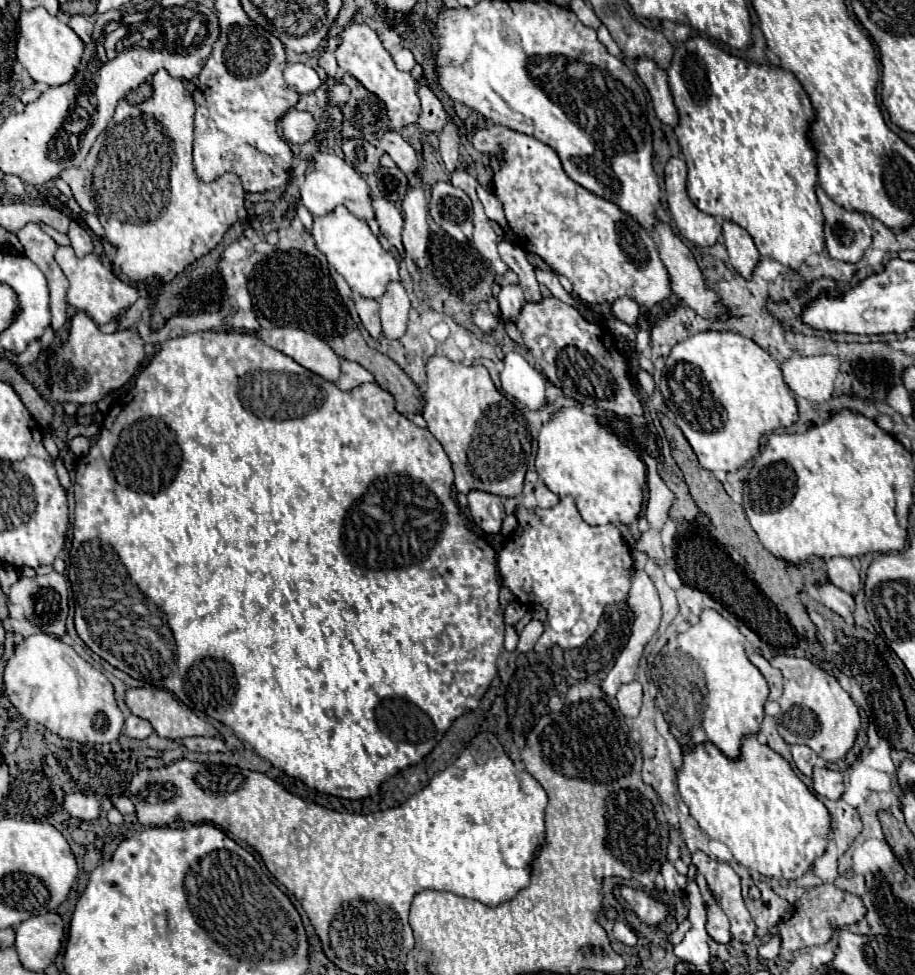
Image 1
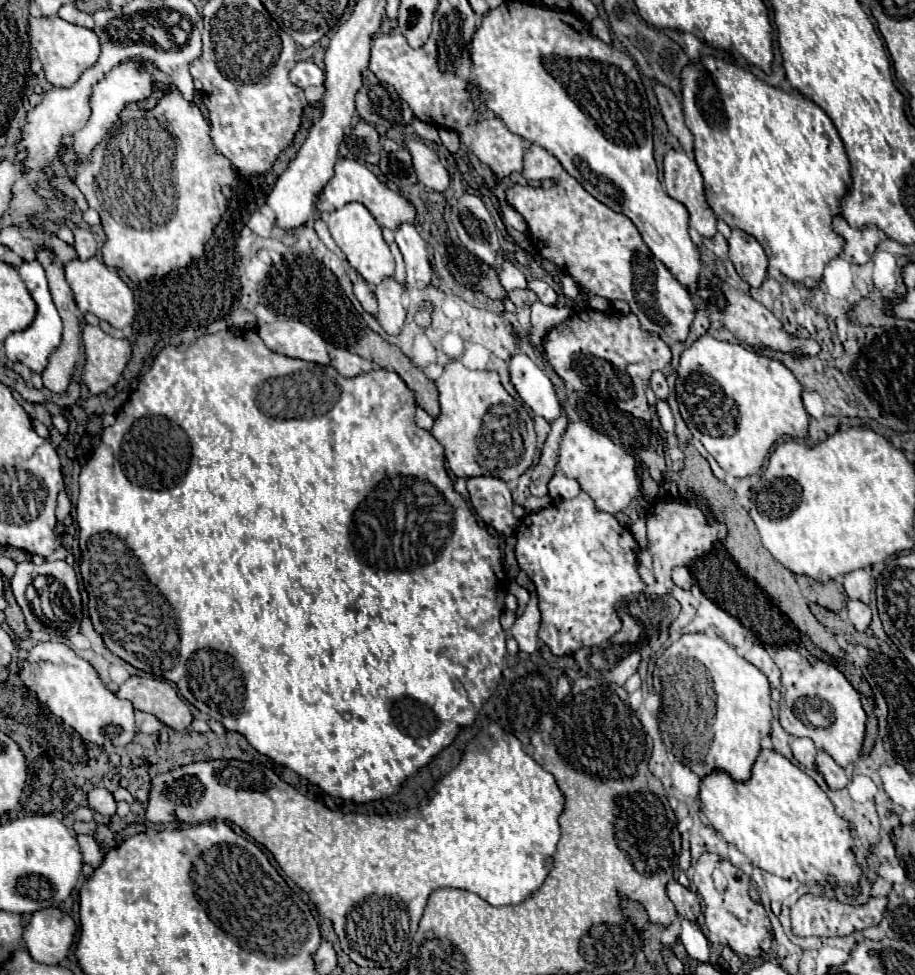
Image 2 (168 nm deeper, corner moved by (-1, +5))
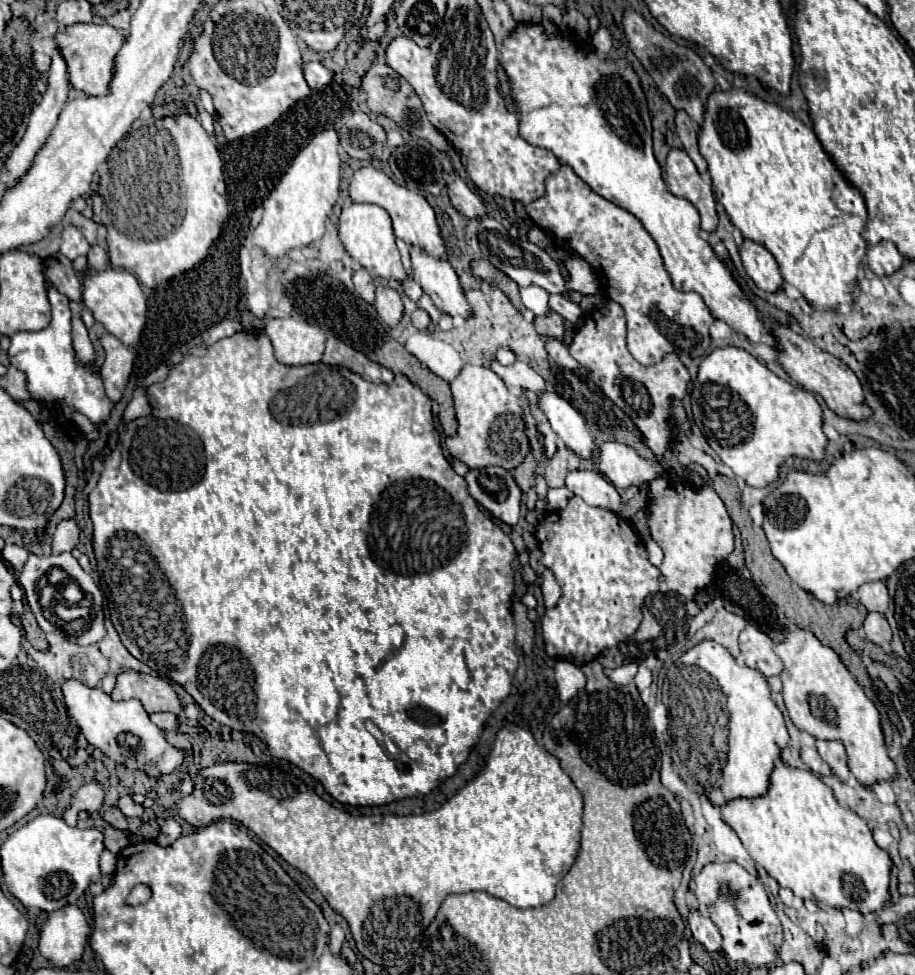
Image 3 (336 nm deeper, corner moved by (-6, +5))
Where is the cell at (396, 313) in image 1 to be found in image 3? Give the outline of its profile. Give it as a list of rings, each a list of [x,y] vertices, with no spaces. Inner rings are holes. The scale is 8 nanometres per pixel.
[[[377,286],[377,298],[375,298],[375,310],[381,316],[381,320],[395,328],[403,318],[403,298],[397,290],[389,286]]]

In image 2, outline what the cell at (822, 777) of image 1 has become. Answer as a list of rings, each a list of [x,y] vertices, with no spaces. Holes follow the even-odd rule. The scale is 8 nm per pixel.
[[[818,750],[816,754],[816,766],[818,766],[818,772],[824,776],[826,784],[832,788],[832,790],[840,790],[848,784],[848,776],[844,772],[844,768],[840,768],[830,754],[826,754],[824,750]]]

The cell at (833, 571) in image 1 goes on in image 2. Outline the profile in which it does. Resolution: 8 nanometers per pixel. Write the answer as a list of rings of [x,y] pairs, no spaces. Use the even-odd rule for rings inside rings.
[[[856,570],[844,576],[844,590],[848,594],[848,598],[856,598],[864,604],[870,602],[870,594],[872,594],[872,582],[870,582],[870,574],[866,570]]]

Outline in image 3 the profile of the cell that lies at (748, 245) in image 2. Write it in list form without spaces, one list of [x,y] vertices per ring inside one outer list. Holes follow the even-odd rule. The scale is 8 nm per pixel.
[[[743,240],[739,254],[741,254],[747,274],[761,290],[775,292],[781,288],[783,278],[779,274],[779,266],[777,266],[773,254],[765,246],[761,246],[753,240]]]

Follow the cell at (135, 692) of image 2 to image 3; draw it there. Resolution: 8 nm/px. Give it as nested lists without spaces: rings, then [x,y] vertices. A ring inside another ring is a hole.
[[[123,672],[117,676],[117,686],[111,694],[113,700],[129,700],[139,698],[143,708],[151,712],[171,712],[179,716],[183,712],[183,704],[175,692],[175,688],[159,676],[139,674],[139,672]]]

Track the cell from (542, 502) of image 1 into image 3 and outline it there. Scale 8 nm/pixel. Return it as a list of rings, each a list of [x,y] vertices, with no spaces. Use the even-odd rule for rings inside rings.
[[[589,470],[569,472],[565,478],[565,486],[591,506],[599,506],[613,512],[621,508],[619,492],[599,472],[589,472]]]

